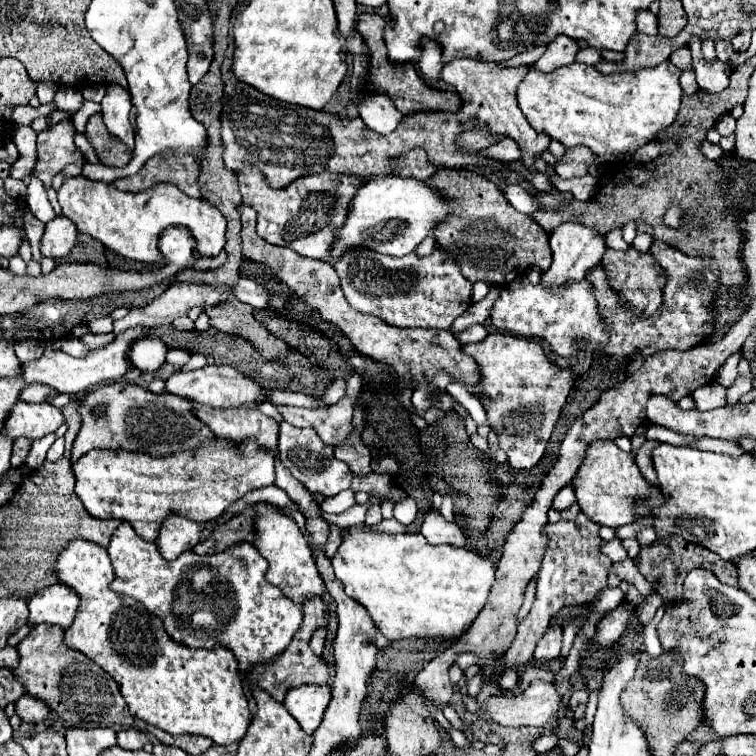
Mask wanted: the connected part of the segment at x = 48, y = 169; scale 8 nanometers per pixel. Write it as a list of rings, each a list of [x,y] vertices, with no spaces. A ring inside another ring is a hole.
[[[63,120],[57,126],[41,132],[37,146],[37,164],[33,176],[43,182],[45,188],[51,188],[51,178],[67,164],[83,164],[85,156],[77,150],[73,142],[73,122]]]

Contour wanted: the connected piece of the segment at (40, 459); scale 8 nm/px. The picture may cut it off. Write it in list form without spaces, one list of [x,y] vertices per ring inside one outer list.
[[[45,436],[45,438],[39,438],[37,442],[33,442],[33,446],[31,446],[31,452],[29,452],[29,456],[27,456],[27,466],[31,468],[31,470],[37,470],[43,462],[45,462],[45,454],[47,454],[47,450],[51,448],[51,444],[55,442],[55,436]]]

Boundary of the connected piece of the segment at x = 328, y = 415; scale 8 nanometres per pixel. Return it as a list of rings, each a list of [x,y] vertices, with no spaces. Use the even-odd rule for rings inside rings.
[[[341,398],[335,406],[309,410],[309,408],[295,408],[295,406],[277,406],[285,422],[297,428],[313,428],[319,438],[337,448],[341,446],[351,430],[353,430],[353,404],[355,398]]]

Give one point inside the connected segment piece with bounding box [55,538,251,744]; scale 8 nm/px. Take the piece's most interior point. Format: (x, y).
(183, 691)

